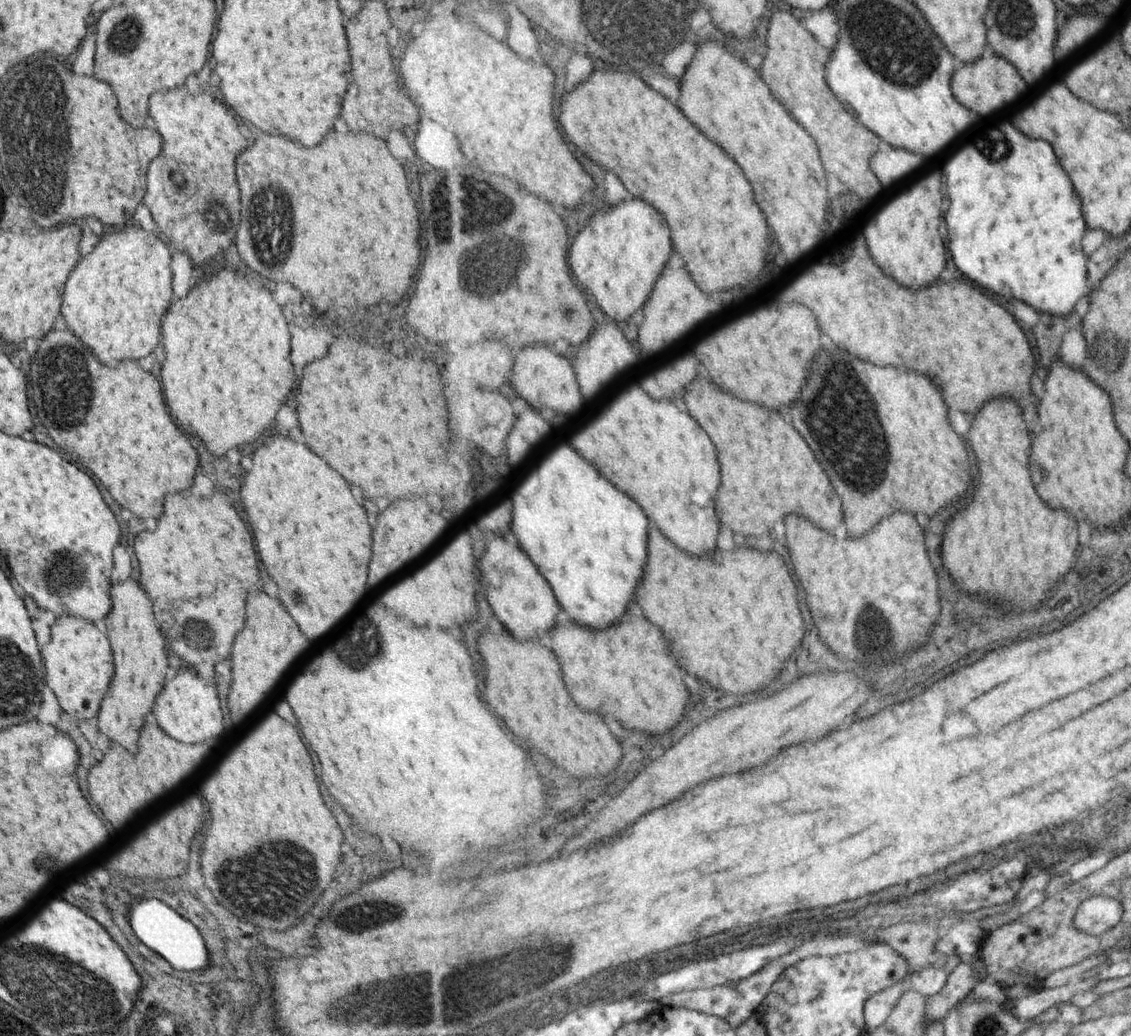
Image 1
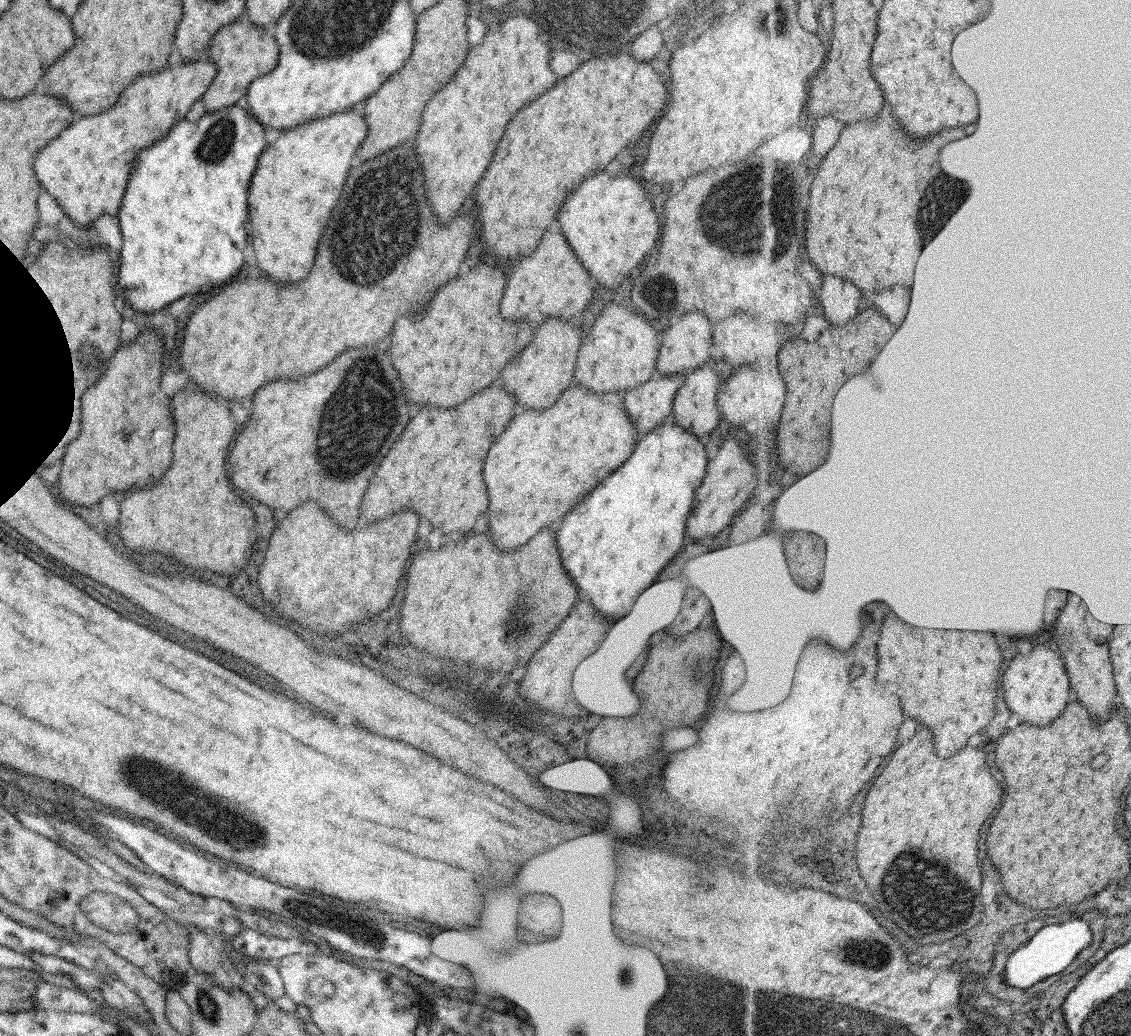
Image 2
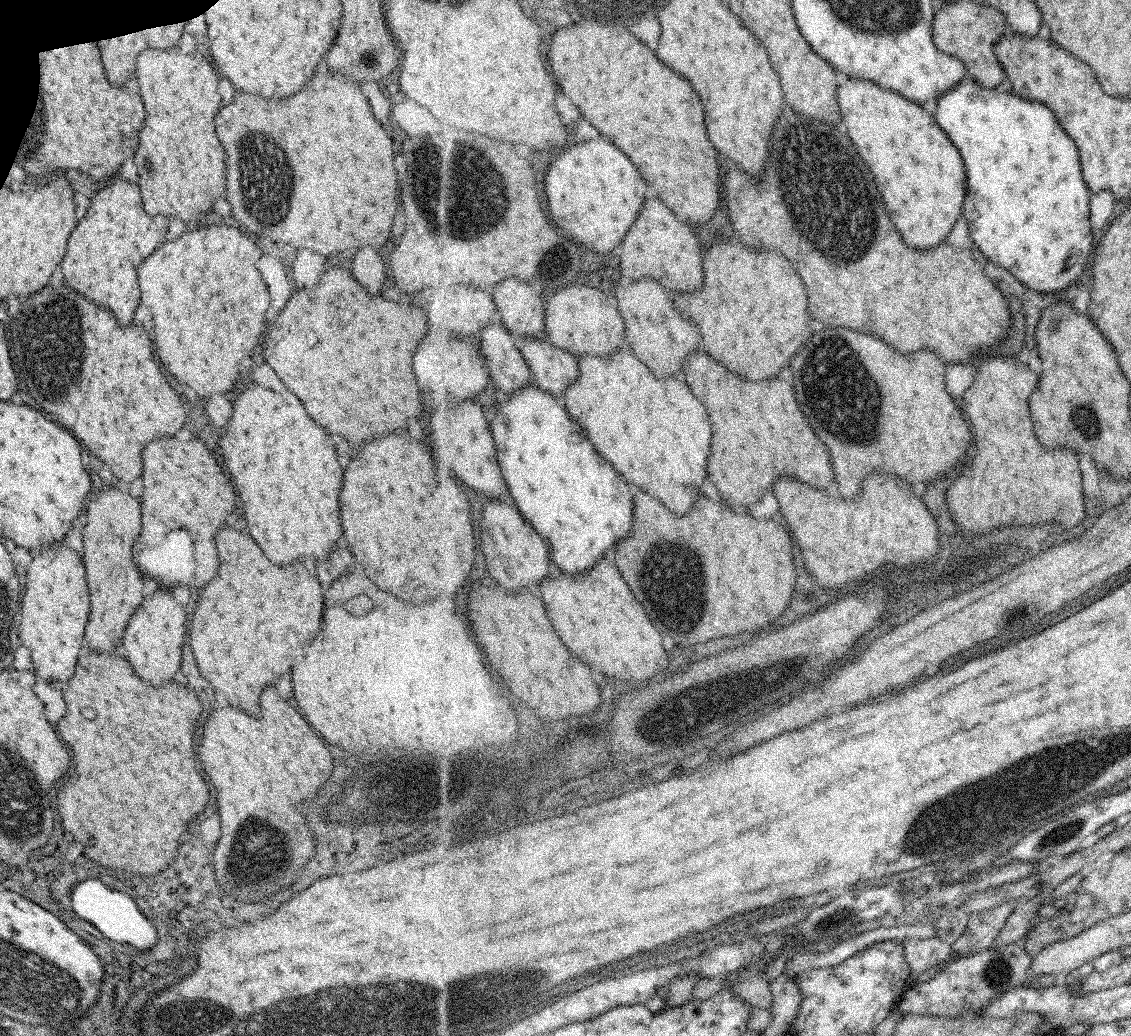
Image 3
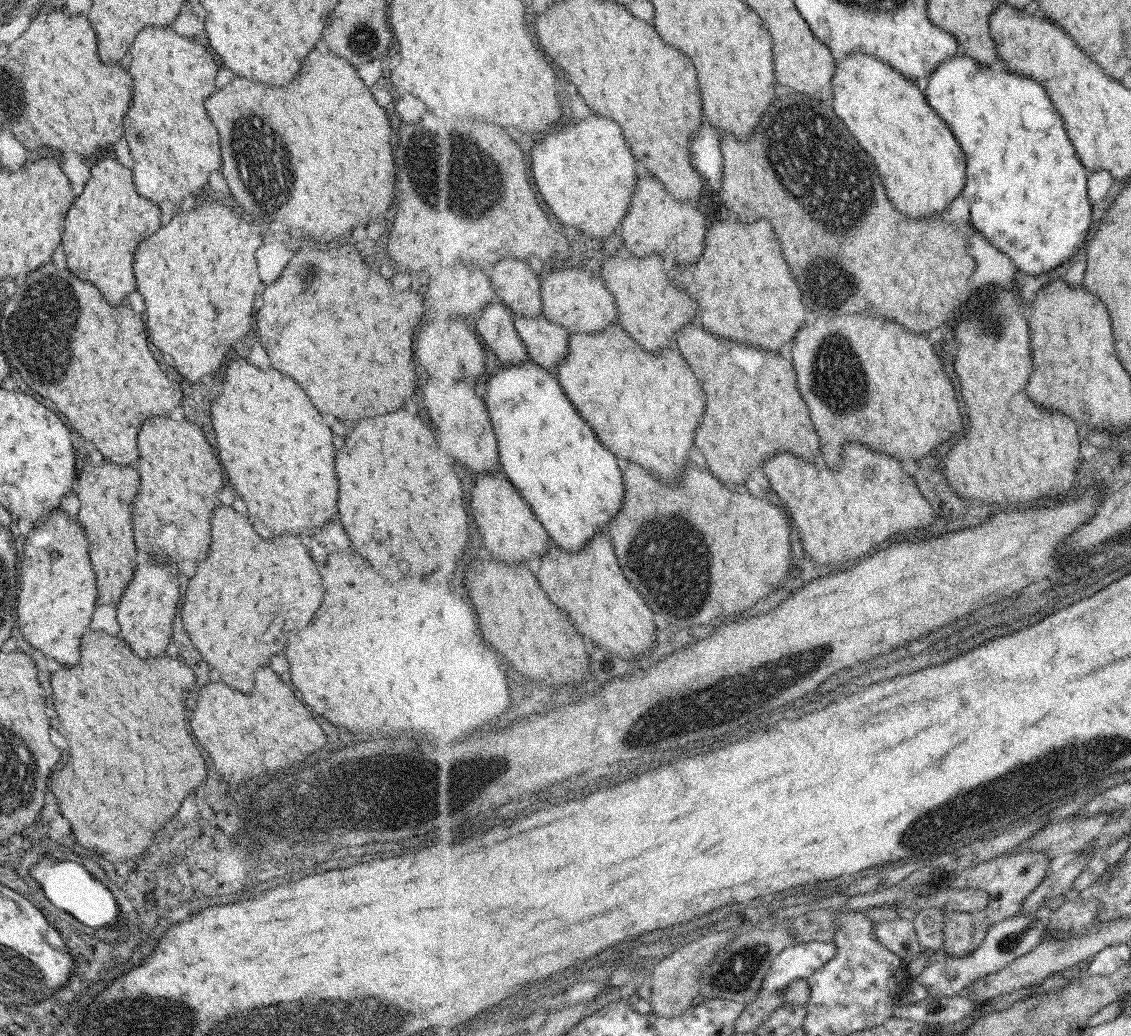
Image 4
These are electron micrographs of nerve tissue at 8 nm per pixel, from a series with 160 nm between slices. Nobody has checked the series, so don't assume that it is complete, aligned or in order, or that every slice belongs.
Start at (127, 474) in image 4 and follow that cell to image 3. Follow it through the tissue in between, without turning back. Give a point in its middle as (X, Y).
(111, 521)

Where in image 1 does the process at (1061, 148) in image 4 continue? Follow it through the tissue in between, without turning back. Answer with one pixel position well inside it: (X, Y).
(1017, 228)

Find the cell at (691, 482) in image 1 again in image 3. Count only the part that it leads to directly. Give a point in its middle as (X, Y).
(658, 436)

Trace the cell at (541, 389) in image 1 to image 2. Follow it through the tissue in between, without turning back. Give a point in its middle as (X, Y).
(684, 345)

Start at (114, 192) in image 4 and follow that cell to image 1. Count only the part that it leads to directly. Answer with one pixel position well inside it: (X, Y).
(113, 303)

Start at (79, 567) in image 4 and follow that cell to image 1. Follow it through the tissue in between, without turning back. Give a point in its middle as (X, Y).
(77, 665)

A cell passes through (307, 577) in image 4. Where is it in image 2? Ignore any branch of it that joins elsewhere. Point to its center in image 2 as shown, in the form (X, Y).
(946, 663)

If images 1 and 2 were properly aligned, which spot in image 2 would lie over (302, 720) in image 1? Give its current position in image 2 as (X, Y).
(881, 756)

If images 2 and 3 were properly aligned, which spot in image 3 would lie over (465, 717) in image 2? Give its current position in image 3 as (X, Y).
(734, 708)

